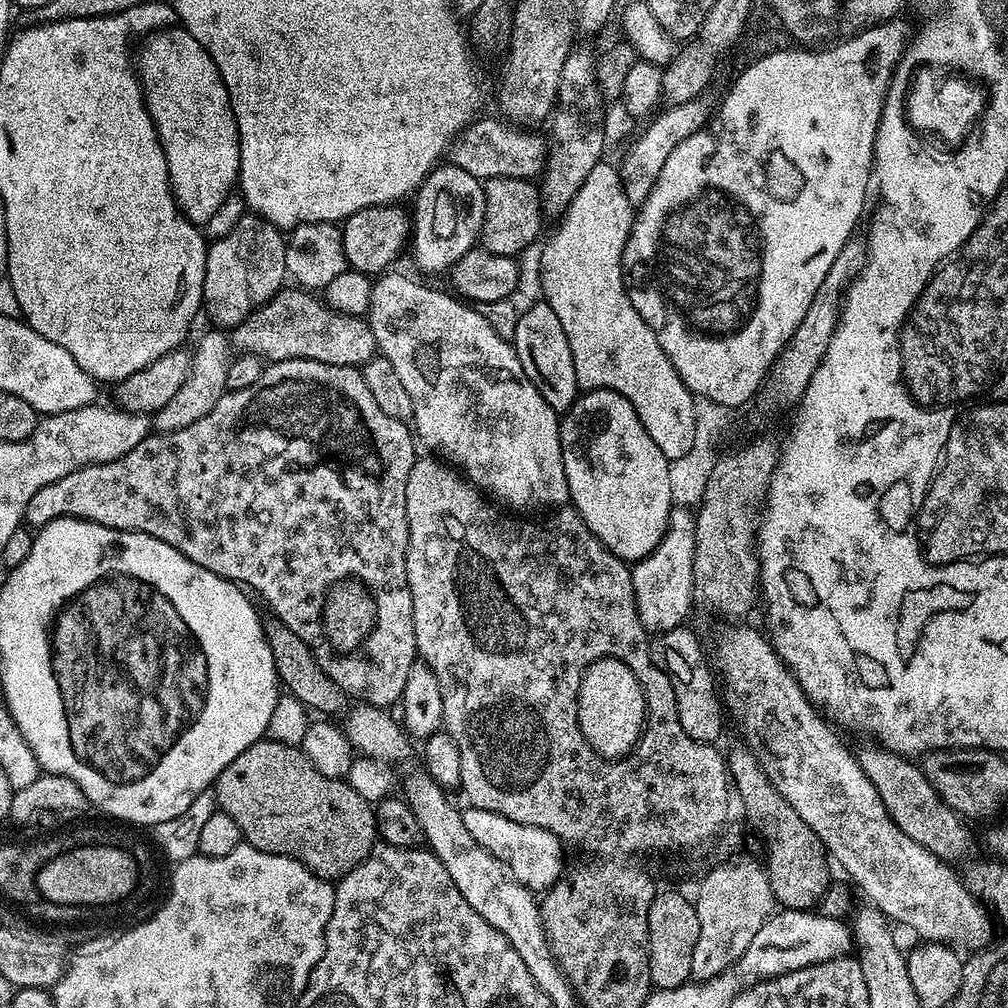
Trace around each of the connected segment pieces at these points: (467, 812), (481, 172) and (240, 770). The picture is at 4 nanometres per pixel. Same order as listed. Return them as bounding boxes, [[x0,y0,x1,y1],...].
[[460,806,566,894],[446,118,549,181],[214,738,378,882]]

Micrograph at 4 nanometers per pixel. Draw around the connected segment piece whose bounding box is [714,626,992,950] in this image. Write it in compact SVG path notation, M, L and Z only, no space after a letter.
M728 626L728 627L732 627L732 628L726 629L725 632L721 634L720 641L718 641L716 644L716 660L715 660L715 656L714 656L714 664L715 664L715 667L718 669L718 672L719 672L718 667L720 667L721 673L719 672L719 675L722 677L722 680L723 680L722 675L724 675L724 680L726 683L728 683L728 685L726 685L725 688L723 685L722 698L723 698L723 701L726 703L727 711L729 708L729 710L732 711L733 718L736 719L738 723L740 723L740 732L742 735L744 735L744 737L742 737L743 743L754 754L754 758L758 758L758 762L762 766L762 770L766 774L766 778L770 778L770 782L778 790L778 794L782 794L782 798L786 798L786 802L796 811L796 813L798 814L798 818L802 818L802 822L806 822L806 826L810 826L810 830L814 830L814 834L818 834L818 838L820 839L820 841L822 841L824 843L827 855L829 857L831 857L831 859L833 861L835 861L834 859L836 859L837 862L840 863L842 867L844 867L844 872L849 877L846 875L844 875L844 876L847 877L847 879L849 881L851 881L851 883L853 885L855 885L856 888L858 886L861 888L862 891L864 891L864 896L866 899L868 899L865 901L867 901L867 903L869 905L872 905L875 908L877 908L879 910L879 912L882 913L884 916L888 917L889 921L896 923L896 920L897 920L898 923L905 924L905 926L908 927L910 931L917 932L917 934L920 935L919 939L924 942L935 942L938 944L946 944L949 946L959 946L961 949L968 948L967 950L979 950L979 949L985 947L985 945L987 945L989 943L989 941L991 941L988 939L990 939L992 936L992 924L990 921L988 921L987 914L984 913L984 910L986 910L985 905L983 903L981 903L981 901L979 899L977 899L977 897L975 895L973 895L972 892L969 891L967 884L965 883L965 881L963 879L961 879L960 876L956 877L955 874L952 873L950 869L948 869L951 867L949 867L949 865L947 863L945 863L945 861L941 860L939 856L935 856L935 854L933 854L930 850L926 850L922 846L918 846L918 842L914 842L914 838L906 838L906 834L902 834L902 830L898 830L898 826L890 818L890 814L886 810L886 806L882 806L882 802L878 798L878 794L874 790L874 786L870 782L870 778L866 778L866 774L863 772L863 770L861 770L860 764L859 764L859 762L857 762L856 757L853 754L853 751L852 750L849 751L844 746L843 742L840 741L839 738L836 737L834 733L832 733L832 731L834 731L833 725L831 723L829 723L829 721L827 719L825 719L825 717L823 715L818 714L817 709L813 706L813 704L811 704L809 702L808 696L806 693L804 693L804 691L801 690L799 682L795 680L795 678L792 676L792 673L789 672L787 666L784 665L784 662L783 662L783 660L781 660L780 655L777 652L775 652L775 650L772 649L771 643L767 637L767 635L765 635L765 633L763 631L755 632L755 630L752 628L736 628L736 627L740 627L740 626Z

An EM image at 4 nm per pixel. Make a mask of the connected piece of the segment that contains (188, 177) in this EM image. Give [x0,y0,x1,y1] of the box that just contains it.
[136,26,240,226]

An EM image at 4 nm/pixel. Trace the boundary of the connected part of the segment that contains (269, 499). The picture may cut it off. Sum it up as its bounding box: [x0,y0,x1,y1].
[24,360,418,710]

